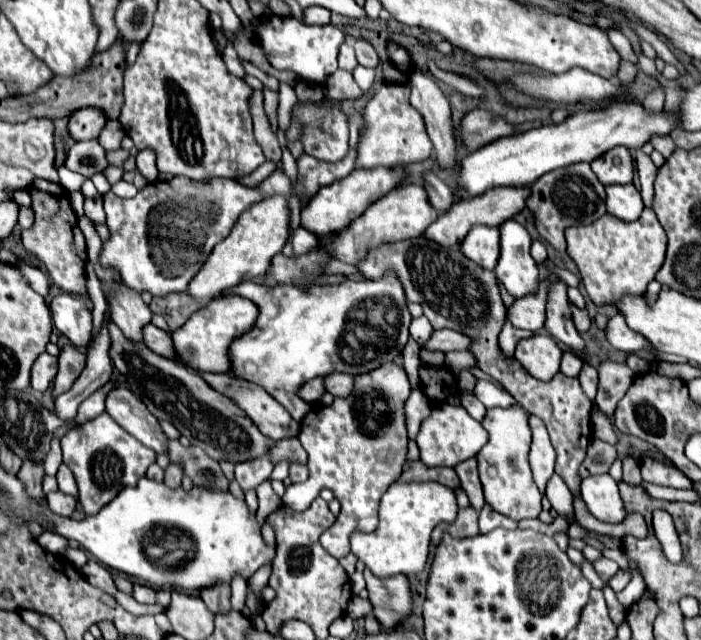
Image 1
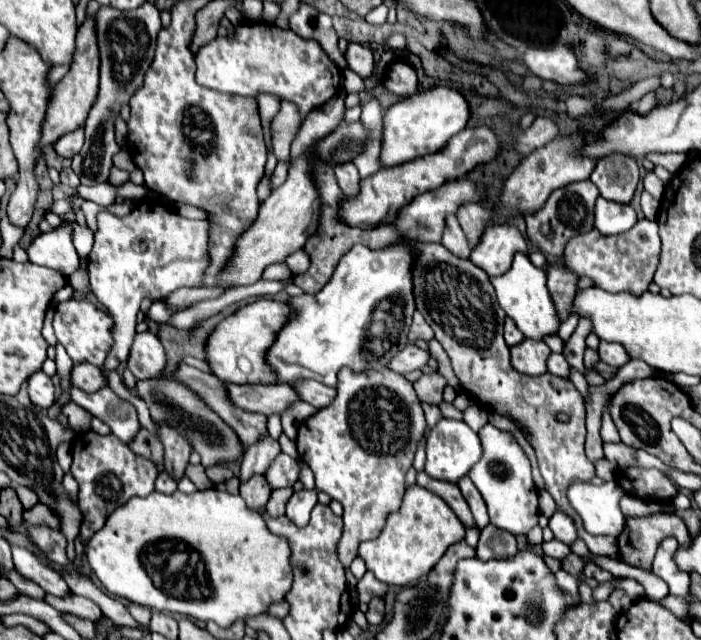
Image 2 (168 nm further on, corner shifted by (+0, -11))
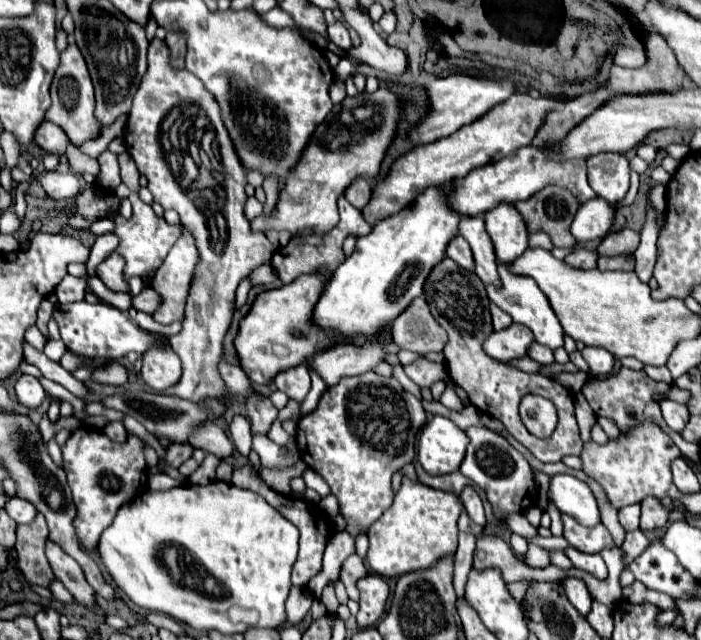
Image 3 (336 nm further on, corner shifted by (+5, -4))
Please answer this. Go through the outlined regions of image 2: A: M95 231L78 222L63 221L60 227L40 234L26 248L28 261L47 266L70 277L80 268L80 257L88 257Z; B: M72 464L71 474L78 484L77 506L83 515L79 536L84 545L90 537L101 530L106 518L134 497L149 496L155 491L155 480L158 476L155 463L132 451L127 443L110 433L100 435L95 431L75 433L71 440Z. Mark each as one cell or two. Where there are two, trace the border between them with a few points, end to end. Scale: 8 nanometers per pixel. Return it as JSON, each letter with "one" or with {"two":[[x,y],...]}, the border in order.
{"A":{"two":[[60,226],[66,224],[69,227],[73,248],[79,257]]},"B":"one"}

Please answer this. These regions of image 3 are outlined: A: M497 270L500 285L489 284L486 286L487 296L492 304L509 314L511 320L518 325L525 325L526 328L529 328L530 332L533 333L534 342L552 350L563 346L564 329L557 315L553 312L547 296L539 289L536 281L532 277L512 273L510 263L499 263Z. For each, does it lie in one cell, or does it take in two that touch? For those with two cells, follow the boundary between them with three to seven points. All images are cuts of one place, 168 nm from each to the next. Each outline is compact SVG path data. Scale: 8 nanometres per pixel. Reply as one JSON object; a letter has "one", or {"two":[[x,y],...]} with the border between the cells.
{"A":"one"}

